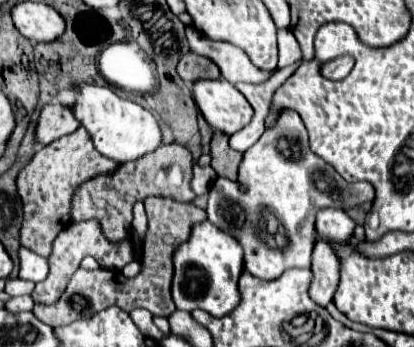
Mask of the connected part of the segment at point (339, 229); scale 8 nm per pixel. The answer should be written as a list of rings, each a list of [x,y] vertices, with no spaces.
[[[325,207],[317,215],[317,227],[315,229],[317,229],[319,237],[347,241],[353,235],[353,227],[355,227],[355,221],[345,211]]]

